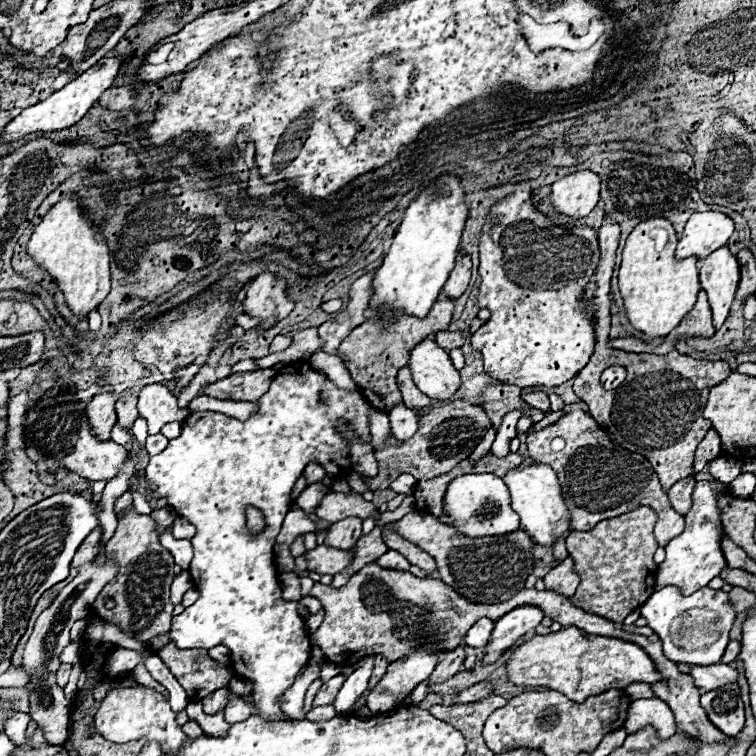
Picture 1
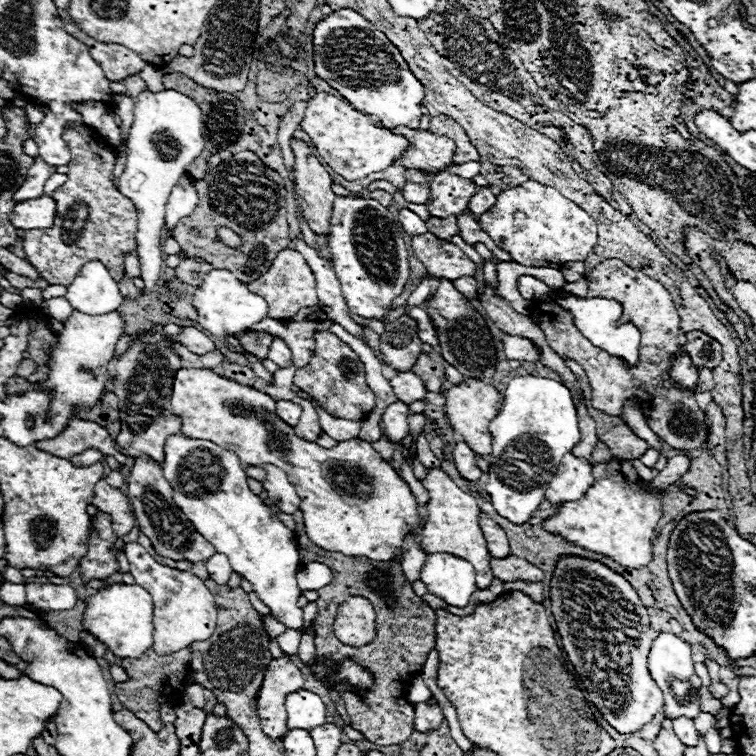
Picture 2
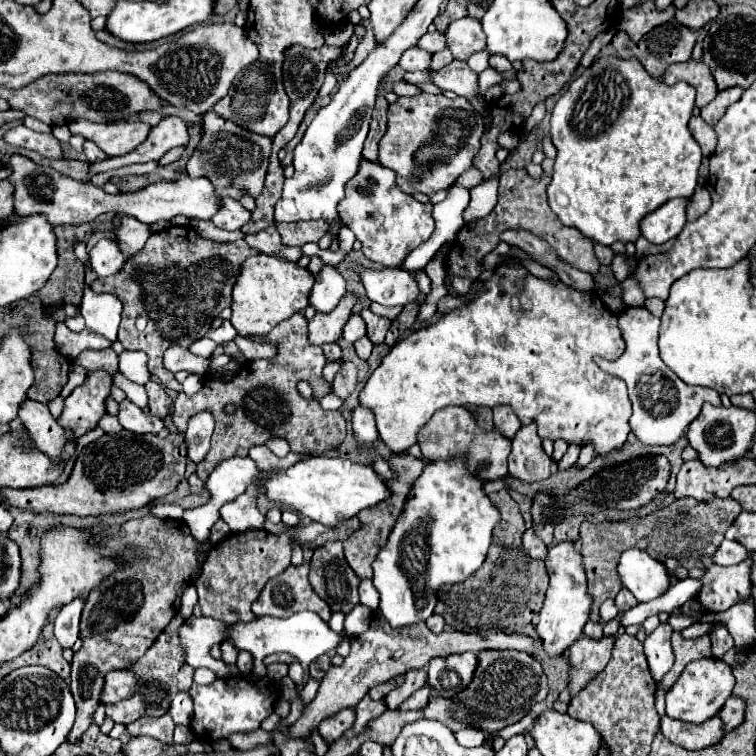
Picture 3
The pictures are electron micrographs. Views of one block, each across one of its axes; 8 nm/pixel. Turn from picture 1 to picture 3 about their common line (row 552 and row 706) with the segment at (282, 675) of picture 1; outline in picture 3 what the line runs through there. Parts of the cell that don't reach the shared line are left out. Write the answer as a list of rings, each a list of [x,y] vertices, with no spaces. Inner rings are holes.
[[[230,676],[228,678],[218,678],[214,684],[208,686],[198,686],[192,684],[188,690],[192,700],[194,700],[194,716],[192,716],[192,730],[198,738],[206,738],[206,732],[210,732],[210,738],[214,736],[229,737],[234,732],[250,732],[260,728],[260,722],[272,714],[274,710],[274,686],[264,686],[258,688],[252,680],[246,680],[244,676]]]

